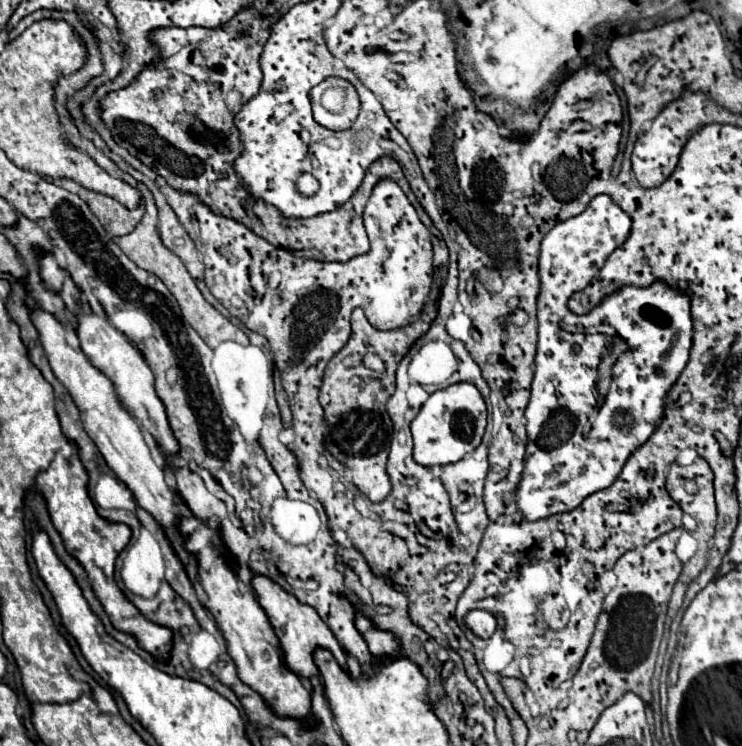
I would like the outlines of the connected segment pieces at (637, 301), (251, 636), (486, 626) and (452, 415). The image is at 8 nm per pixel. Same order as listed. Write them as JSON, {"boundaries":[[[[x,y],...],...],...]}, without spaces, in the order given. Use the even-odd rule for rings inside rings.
{"boundaries":[[[[597,195],[589,207],[555,225],[541,241],[539,253],[539,279],[541,291],[537,297],[537,321],[539,321],[539,345],[535,355],[535,379],[531,389],[531,399],[525,409],[527,419],[527,451],[525,467],[521,481],[515,489],[515,503],[519,513],[527,521],[545,519],[555,513],[573,511],[581,505],[585,497],[609,487],[621,473],[627,457],[643,445],[663,417],[665,395],[669,387],[677,381],[683,367],[687,365],[691,349],[691,315],[689,315],[689,297],[681,295],[679,289],[673,289],[661,281],[651,287],[623,287],[621,291],[609,295],[599,307],[587,315],[575,315],[569,311],[567,301],[573,293],[581,291],[599,269],[603,267],[609,253],[625,243],[631,231],[631,217],[613,203],[607,195]],[[613,333],[621,337],[627,349],[619,355],[611,369],[611,383],[607,393],[601,397],[597,393],[597,367],[603,359]]],[[[181,517],[179,531],[187,537],[183,543],[183,549],[193,555],[199,561],[199,573],[197,581],[203,585],[207,593],[207,609],[213,613],[225,641],[227,641],[227,653],[237,665],[239,679],[249,685],[253,691],[257,691],[269,709],[277,717],[289,717],[299,719],[303,727],[313,725],[311,715],[311,693],[303,689],[303,683],[295,673],[291,673],[283,663],[283,651],[279,645],[279,639],[263,611],[263,607],[257,603],[253,593],[239,581],[239,577],[233,573],[233,569],[227,565],[225,557],[217,553],[213,547],[213,531],[197,517],[185,519]]],[[[481,609],[469,611],[469,615],[465,615],[465,625],[481,639],[489,639],[497,629],[495,617],[489,611],[481,611]]],[[[455,383],[435,391],[425,401],[419,415],[411,423],[413,459],[425,467],[461,461],[481,443],[481,437],[485,433],[485,421],[487,421],[485,401],[477,387],[473,387],[471,383]]]]}

